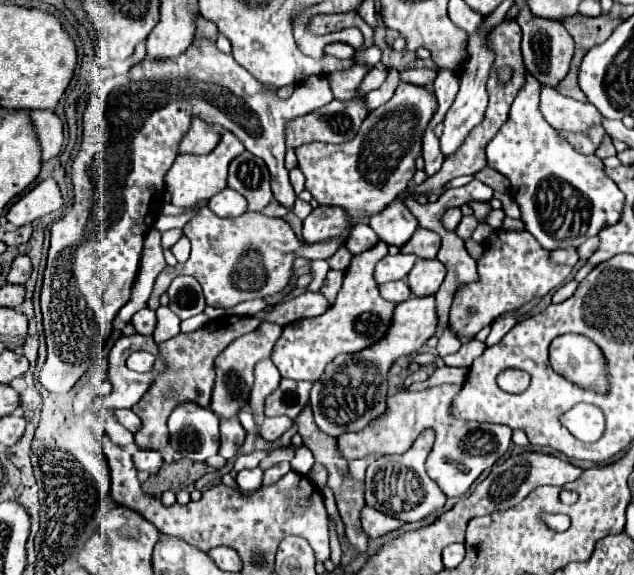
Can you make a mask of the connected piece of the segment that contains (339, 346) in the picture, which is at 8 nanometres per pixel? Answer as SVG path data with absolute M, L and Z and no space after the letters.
M379 241L371 249L353 255L353 261L349 263L345 277L343 277L343 287L337 293L335 303L319 317L307 317L293 321L283 327L281 337L277 339L273 347L273 363L279 369L281 377L295 379L295 381L317 381L321 373L325 371L325 365L333 361L335 355L339 353L357 353L365 349L367 345L373 345L379 341L385 331L389 329L393 309L395 305L389 305L379 295L379 287L373 281L373 269L379 259L387 255L387 245Z

